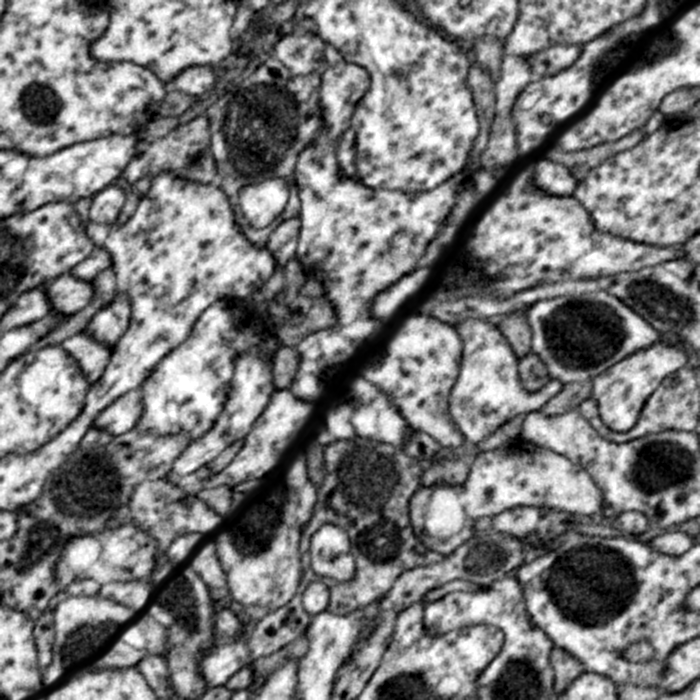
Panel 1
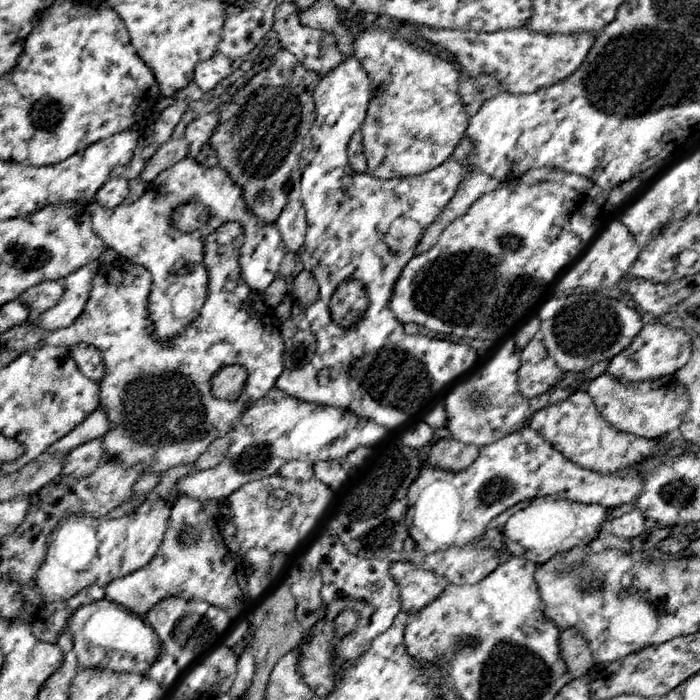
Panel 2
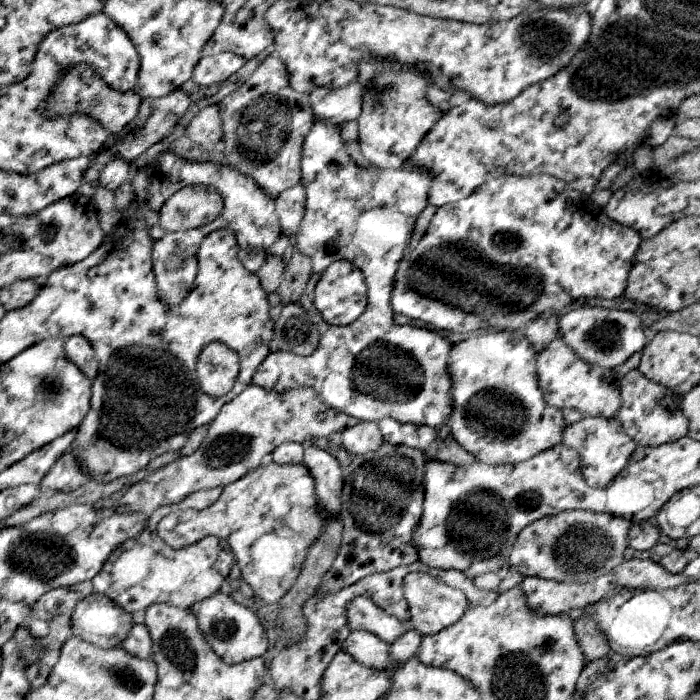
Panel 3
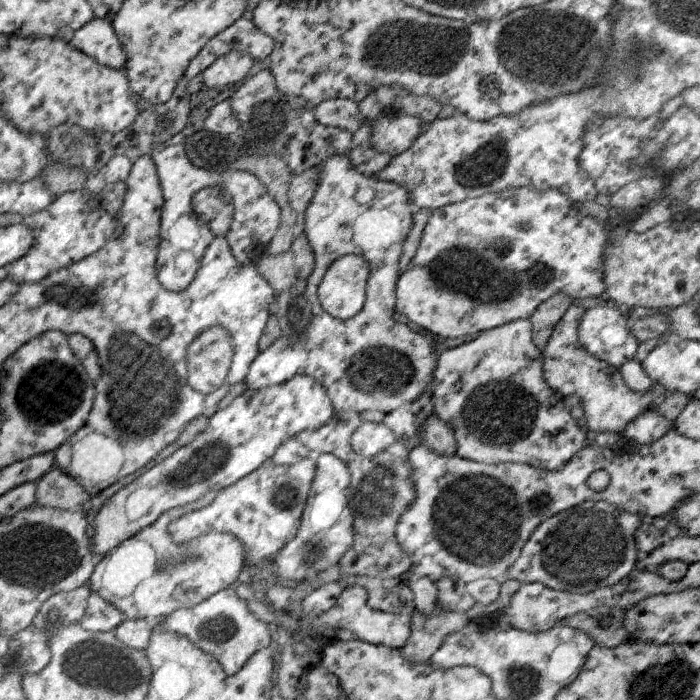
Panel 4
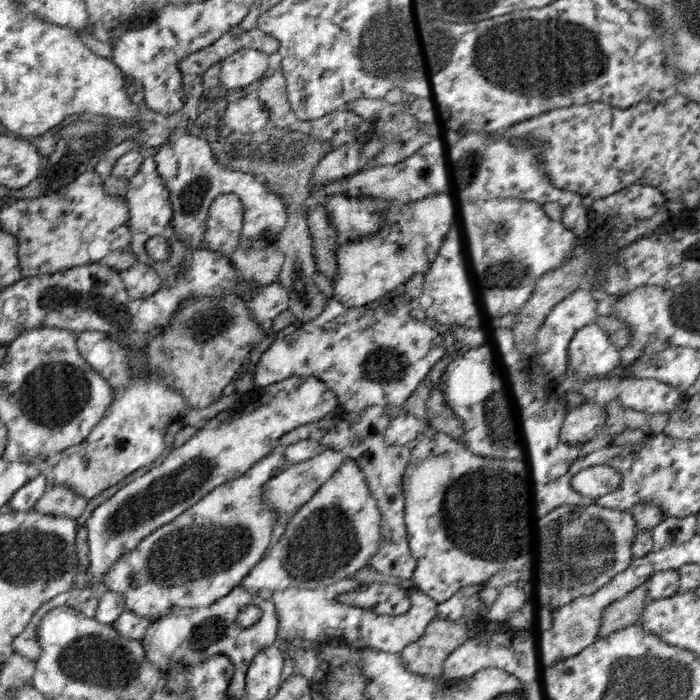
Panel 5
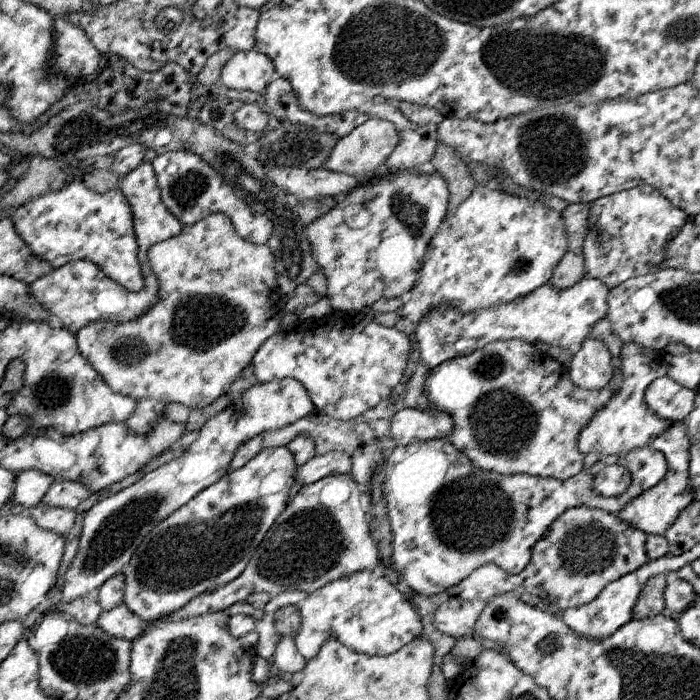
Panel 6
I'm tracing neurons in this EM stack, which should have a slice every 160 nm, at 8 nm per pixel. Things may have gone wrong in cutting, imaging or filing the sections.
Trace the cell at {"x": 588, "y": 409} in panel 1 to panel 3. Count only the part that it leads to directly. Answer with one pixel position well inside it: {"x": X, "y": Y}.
{"x": 652, "y": 415}

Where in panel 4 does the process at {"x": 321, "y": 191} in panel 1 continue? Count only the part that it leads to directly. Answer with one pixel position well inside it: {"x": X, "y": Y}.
{"x": 370, "y": 363}

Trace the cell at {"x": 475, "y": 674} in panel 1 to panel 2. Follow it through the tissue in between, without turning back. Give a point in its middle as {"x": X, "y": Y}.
{"x": 386, "y": 679}

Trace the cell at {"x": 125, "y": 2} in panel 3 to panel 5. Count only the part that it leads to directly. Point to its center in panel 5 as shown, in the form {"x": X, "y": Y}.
{"x": 151, "y": 54}

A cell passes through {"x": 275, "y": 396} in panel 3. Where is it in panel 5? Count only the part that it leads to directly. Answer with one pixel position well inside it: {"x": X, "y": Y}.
{"x": 223, "y": 450}

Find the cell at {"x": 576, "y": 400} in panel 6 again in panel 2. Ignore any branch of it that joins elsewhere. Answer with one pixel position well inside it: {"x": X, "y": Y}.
{"x": 484, "y": 404}

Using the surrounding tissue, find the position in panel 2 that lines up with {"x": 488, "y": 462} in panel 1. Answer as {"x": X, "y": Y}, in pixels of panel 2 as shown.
{"x": 485, "y": 459}

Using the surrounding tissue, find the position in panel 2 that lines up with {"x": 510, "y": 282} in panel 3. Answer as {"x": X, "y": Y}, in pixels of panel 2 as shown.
{"x": 523, "y": 294}

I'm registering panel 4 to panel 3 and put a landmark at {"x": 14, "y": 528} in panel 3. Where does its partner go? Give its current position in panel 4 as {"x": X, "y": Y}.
{"x": 14, "y": 528}

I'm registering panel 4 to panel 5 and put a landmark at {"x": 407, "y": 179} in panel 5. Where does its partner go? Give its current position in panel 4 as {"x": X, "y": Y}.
{"x": 392, "y": 182}

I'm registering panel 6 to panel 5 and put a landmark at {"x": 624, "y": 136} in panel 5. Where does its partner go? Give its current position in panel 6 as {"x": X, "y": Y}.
{"x": 632, "y": 134}

